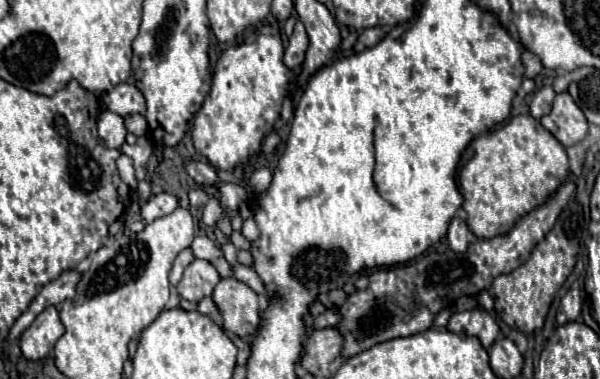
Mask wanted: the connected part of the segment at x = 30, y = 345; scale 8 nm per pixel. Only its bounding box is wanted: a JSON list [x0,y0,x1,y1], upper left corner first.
[20,306,62,360]

